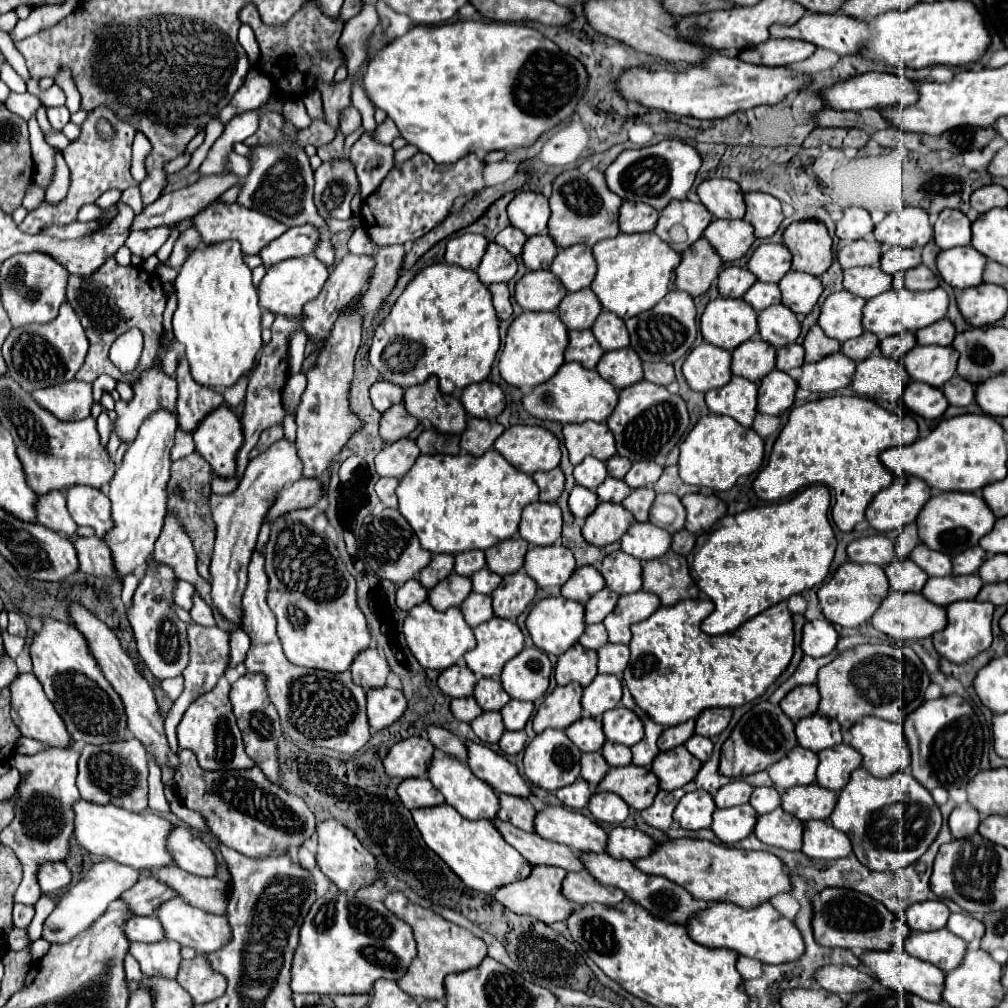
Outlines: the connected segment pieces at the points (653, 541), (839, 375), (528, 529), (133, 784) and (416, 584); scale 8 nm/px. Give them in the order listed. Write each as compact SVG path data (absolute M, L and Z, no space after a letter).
M634 523L620 539L622 551L640 559L650 561L662 557L670 549L670 533L652 523Z
M842 353L828 355L818 363L804 363L798 385L816 393L830 393L850 385L856 363Z
M534 501L524 507L520 537L532 545L554 545L562 533L562 511L558 505Z
M138 739L86 745L78 761L78 789L90 803L116 805L140 813L148 807L148 753Z
M416 579L406 581L396 591L396 605L400 609L404 609L404 611L410 611L412 607L424 603L426 599L428 599L428 589L420 581L416 581Z

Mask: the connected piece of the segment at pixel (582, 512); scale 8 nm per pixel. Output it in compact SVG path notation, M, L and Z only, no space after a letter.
M574 485L574 489L570 491L570 497L568 497L568 505L570 505L574 519L578 523L582 523L598 507L598 495L594 491L588 491L586 487Z

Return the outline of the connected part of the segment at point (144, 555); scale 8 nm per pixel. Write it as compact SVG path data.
M156 409L152 415L148 415L140 425L136 439L130 443L114 479L110 481L108 497L112 501L112 519L116 525L112 531L108 531L106 543L112 549L116 571L122 577L126 577L136 567L146 563L162 531L168 505L166 485L170 481L170 465L172 465L170 449L174 445L176 427L178 427L176 413L168 409Z

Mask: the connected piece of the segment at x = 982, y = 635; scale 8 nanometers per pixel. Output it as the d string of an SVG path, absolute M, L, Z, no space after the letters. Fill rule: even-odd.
M956 601L952 605L946 607L948 613L948 623L942 631L938 631L932 641L934 641L934 649L938 651L940 657L952 661L952 663L964 663L972 657L976 657L978 653L986 651L992 643L992 613L994 613L994 605L992 603L980 603L980 601Z

